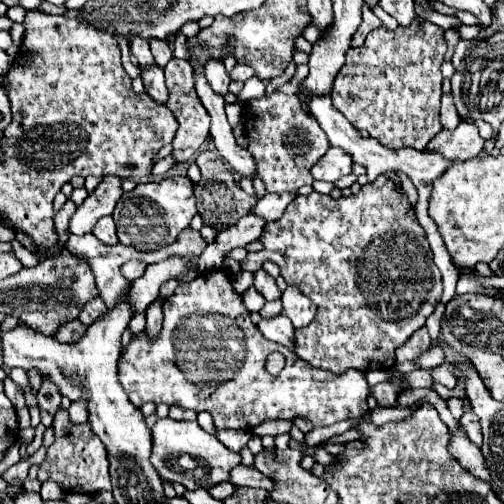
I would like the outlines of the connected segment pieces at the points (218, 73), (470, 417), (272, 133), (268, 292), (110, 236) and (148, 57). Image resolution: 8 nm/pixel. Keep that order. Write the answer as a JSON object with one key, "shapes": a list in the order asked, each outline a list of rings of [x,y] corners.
{"shapes":[[[[210,59],[206,65],[204,65],[204,75],[210,83],[210,87],[218,93],[218,95],[226,95],[228,93],[228,83],[230,83],[230,77],[224,69],[224,63],[220,59]]],[[[474,411],[464,413],[464,415],[460,417],[460,423],[462,423],[462,427],[466,429],[466,433],[468,433],[470,441],[472,441],[472,443],[476,443],[476,445],[480,445],[480,443],[482,443],[482,431],[480,431],[480,421],[476,419]]],[[[278,91],[266,93],[260,99],[250,99],[244,107],[244,129],[246,129],[246,137],[250,139],[248,151],[254,155],[256,163],[258,163],[258,177],[265,184],[266,191],[269,193],[282,193],[282,191],[298,191],[302,185],[312,183],[312,175],[310,175],[310,167],[328,151],[330,143],[324,135],[324,131],[320,129],[320,125],[316,123],[316,117],[312,117],[310,113],[304,111],[304,107],[300,105],[298,95],[284,95]]],[[[262,269],[254,273],[254,287],[266,297],[266,301],[276,301],[282,297],[280,289],[276,287],[276,281],[270,275],[266,275]]],[[[102,217],[102,219],[96,223],[96,227],[94,227],[92,233],[94,233],[102,243],[106,243],[106,245],[116,245],[116,243],[118,243],[116,227],[114,227],[112,217]]],[[[132,37],[130,53],[138,59],[138,65],[140,65],[142,69],[154,65],[154,59],[152,59],[152,51],[150,51],[148,41],[144,41],[144,39],[140,39],[140,37]]]]}

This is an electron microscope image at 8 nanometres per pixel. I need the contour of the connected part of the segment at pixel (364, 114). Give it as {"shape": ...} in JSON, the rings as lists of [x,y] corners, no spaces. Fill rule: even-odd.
{"shape":[[[416,17],[414,23],[406,27],[398,27],[394,31],[388,31],[386,27],[378,27],[372,31],[362,47],[350,47],[346,51],[346,63],[338,71],[332,87],[332,103],[334,107],[356,127],[366,129],[370,137],[384,143],[384,147],[412,147],[418,151],[424,151],[426,143],[442,131],[440,125],[440,85],[442,85],[442,73],[440,65],[444,61],[446,53],[446,41],[444,41],[444,29]]]}

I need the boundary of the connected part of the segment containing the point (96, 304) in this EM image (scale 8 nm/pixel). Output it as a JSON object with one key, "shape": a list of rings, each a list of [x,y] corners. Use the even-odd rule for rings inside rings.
{"shape":[[[92,299],[92,301],[88,301],[88,305],[84,305],[84,311],[80,313],[80,321],[88,327],[88,325],[92,325],[94,321],[98,321],[100,317],[104,317],[106,315],[106,305],[104,305],[104,301],[102,299]]]}

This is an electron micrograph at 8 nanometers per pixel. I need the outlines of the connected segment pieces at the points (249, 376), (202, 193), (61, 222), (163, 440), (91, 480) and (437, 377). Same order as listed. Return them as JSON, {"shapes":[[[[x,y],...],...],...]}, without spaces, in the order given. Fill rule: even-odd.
{"shapes":[[[[206,271],[200,273],[190,283],[180,283],[172,297],[164,301],[164,327],[158,339],[148,341],[146,333],[132,339],[130,347],[122,351],[118,363],[118,377],[128,395],[128,399],[142,407],[144,403],[168,403],[178,405],[184,409],[194,411],[208,411],[214,419],[216,429],[244,429],[252,431],[264,419],[294,419],[304,417],[314,423],[314,427],[326,427],[336,421],[344,419],[358,419],[368,411],[366,397],[370,387],[362,371],[348,369],[342,375],[334,375],[330,371],[314,369],[312,365],[304,363],[298,355],[292,355],[286,347],[268,341],[258,327],[250,321],[250,311],[244,307],[240,295],[234,291],[232,281],[228,281],[228,273],[220,271]],[[278,351],[286,357],[286,367],[282,369],[280,377],[272,377],[264,369],[266,357]]],[[[214,151],[200,153],[198,159],[196,159],[196,165],[202,171],[202,179],[200,179],[200,183],[194,185],[194,197],[196,197],[198,213],[200,213],[200,217],[204,219],[206,225],[220,231],[224,227],[230,227],[240,217],[244,217],[244,215],[248,215],[252,211],[252,207],[256,205],[256,199],[240,189],[240,185],[236,183],[232,171],[226,169],[224,161]]],[[[68,199],[66,205],[54,217],[54,229],[56,229],[56,235],[58,235],[58,243],[56,245],[60,247],[60,251],[64,249],[64,235],[68,235],[68,221],[70,221],[74,211],[76,211],[76,205],[74,205],[72,199]]],[[[170,417],[158,419],[156,425],[152,427],[152,465],[156,467],[158,475],[168,481],[178,481],[186,489],[206,489],[214,483],[228,481],[230,469],[240,465],[240,455],[224,447],[214,435],[206,433],[198,421],[174,421]],[[190,457],[190,465],[182,465],[182,459]]],[[[58,409],[54,417],[54,433],[56,441],[48,447],[46,459],[40,463],[38,479],[48,481],[54,479],[66,493],[98,493],[98,491],[110,491],[110,477],[108,477],[108,459],[106,459],[106,447],[104,443],[92,433],[88,423],[72,425],[68,419],[68,411]]],[[[448,361],[446,363],[442,363],[440,367],[434,367],[432,369],[432,375],[434,375],[434,381],[438,381],[438,383],[444,383],[448,389],[454,389],[456,387],[456,379],[452,377],[452,371],[450,371],[452,367],[448,367]]]]}

